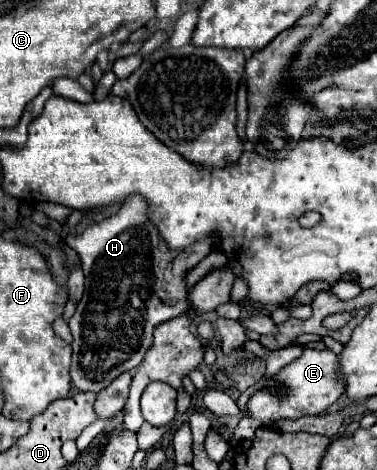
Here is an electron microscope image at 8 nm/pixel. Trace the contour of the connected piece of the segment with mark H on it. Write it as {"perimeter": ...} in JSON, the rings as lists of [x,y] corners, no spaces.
{"perimeter":[[[131,196],[131,200],[125,200],[125,204],[115,216],[99,224],[93,224],[81,234],[81,238],[69,236],[67,244],[79,254],[81,268],[85,272],[85,292],[77,304],[75,314],[69,320],[69,328],[73,334],[71,380],[83,392],[101,392],[119,374],[133,370],[141,364],[145,352],[153,344],[153,330],[159,324],[183,314],[189,308],[187,306],[189,290],[187,290],[187,284],[183,282],[185,272],[211,252],[211,244],[203,240],[183,252],[177,252],[169,272],[169,248],[163,244],[163,238],[147,220],[145,200],[139,200],[139,196]]]}

